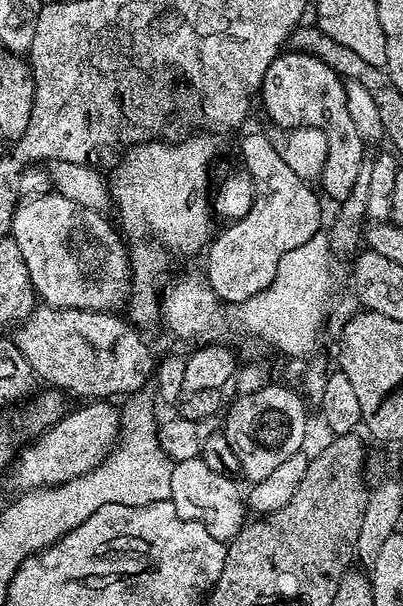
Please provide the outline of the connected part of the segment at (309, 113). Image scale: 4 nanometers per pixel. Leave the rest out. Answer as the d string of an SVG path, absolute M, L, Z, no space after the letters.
M283 52L272 64L268 64L268 72L264 72L260 99L266 114L282 130L293 130L295 126L311 126L320 128L328 136L328 160L322 169L320 190L323 195L335 198L335 203L341 203L352 191L356 176L359 175L361 158L364 155L364 143L360 132L356 132L356 124L352 124L352 116L348 116L346 103L346 88L341 74L336 73L324 60L311 54Z

